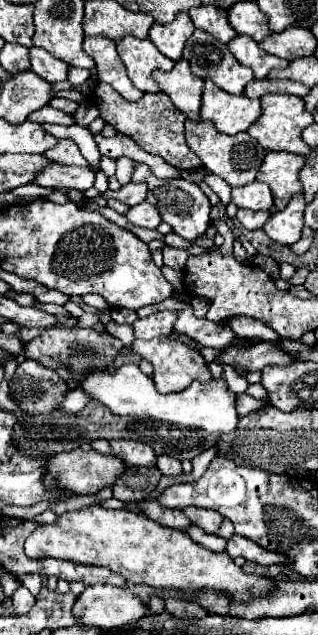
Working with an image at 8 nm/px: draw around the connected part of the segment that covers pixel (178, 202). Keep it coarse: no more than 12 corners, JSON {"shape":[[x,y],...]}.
{"shape":[[137,163],[147,201],[183,239],[211,223],[205,193],[187,179],[157,179]]}

